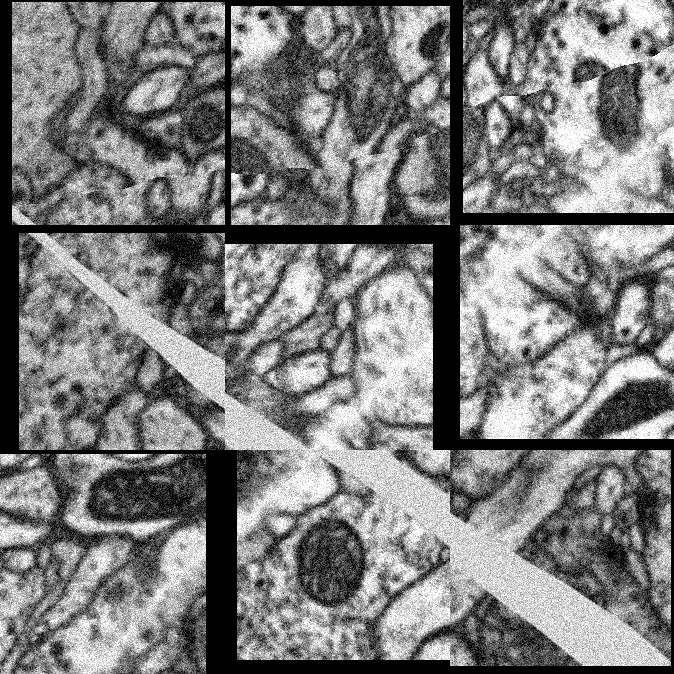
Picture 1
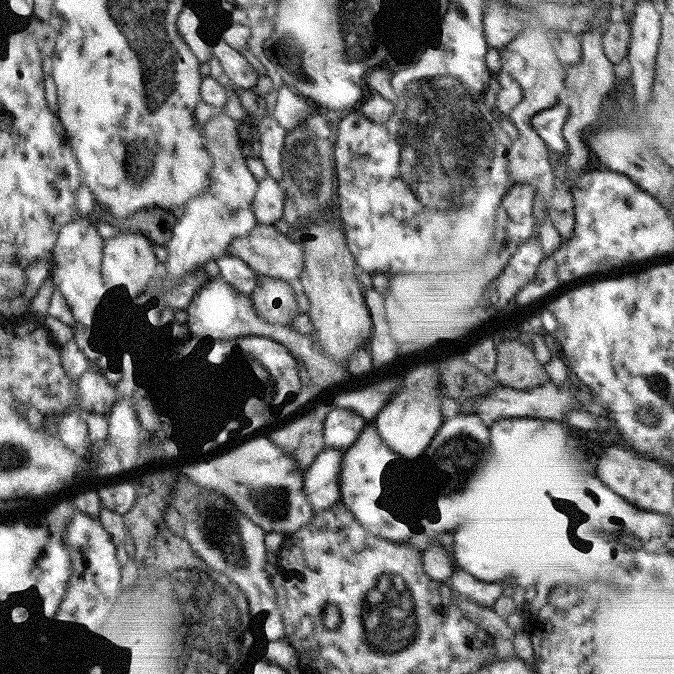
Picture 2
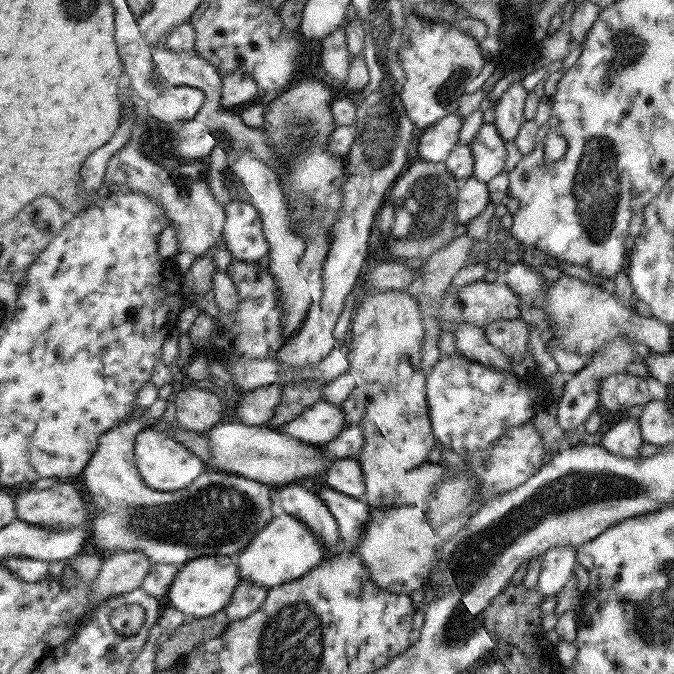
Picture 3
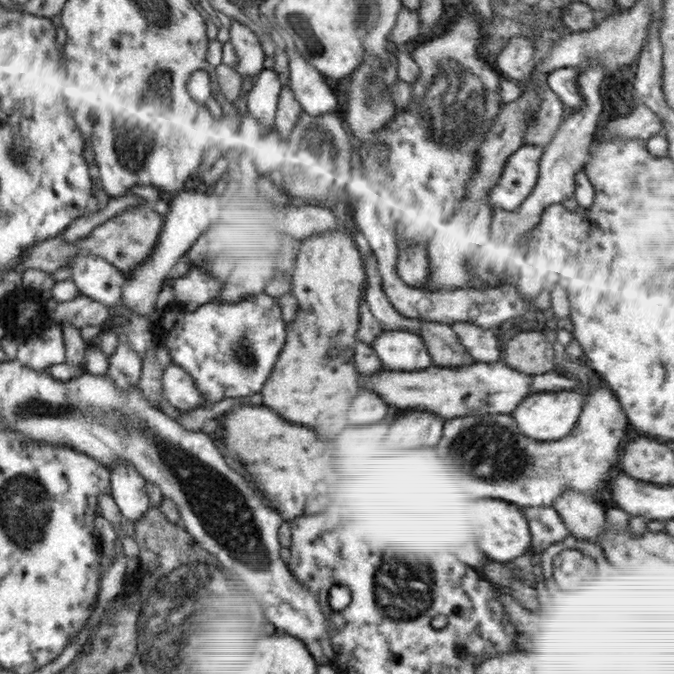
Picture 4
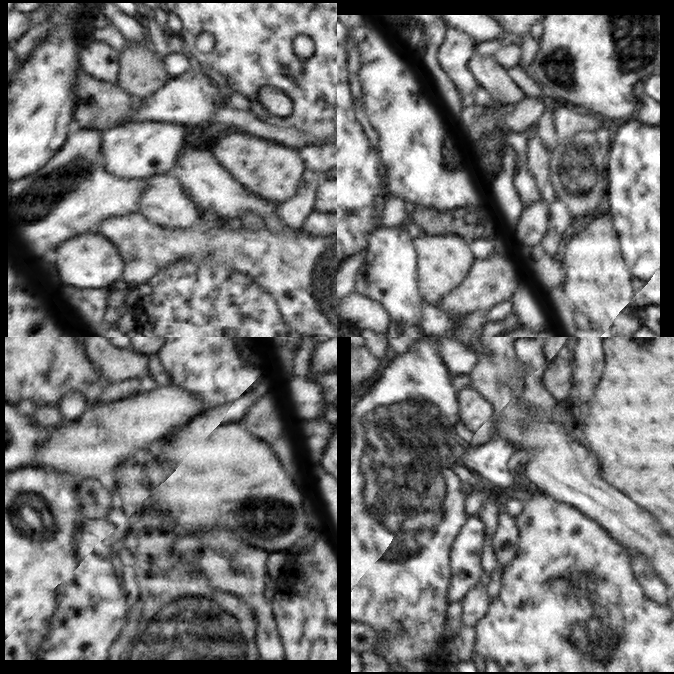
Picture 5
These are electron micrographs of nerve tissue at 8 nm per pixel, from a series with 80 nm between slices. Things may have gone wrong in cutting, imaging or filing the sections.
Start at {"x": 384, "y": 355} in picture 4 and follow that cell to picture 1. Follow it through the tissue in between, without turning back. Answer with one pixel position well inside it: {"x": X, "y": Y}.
{"x": 302, "y": 373}

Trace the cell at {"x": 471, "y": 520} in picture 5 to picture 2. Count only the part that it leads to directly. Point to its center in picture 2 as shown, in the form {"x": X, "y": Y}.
{"x": 512, "y": 222}

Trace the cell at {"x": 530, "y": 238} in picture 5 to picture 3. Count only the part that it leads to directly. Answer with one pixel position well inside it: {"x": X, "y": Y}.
{"x": 474, "y": 197}

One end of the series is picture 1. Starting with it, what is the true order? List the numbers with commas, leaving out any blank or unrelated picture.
1, 3, 4, 2, 5

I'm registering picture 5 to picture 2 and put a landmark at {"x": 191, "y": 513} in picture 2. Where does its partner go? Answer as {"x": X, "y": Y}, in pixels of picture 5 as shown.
{"x": 191, "y": 538}

